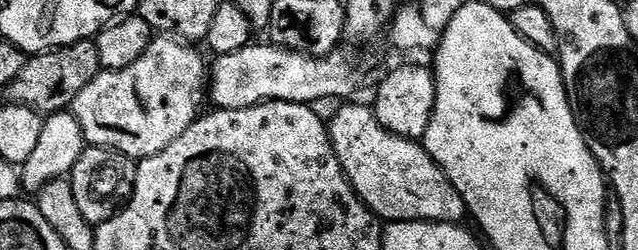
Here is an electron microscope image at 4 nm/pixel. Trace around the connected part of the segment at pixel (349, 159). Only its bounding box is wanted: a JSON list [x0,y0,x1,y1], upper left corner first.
[328,102,467,224]

